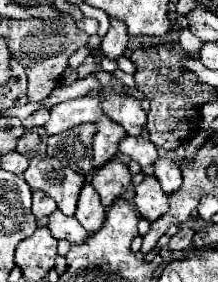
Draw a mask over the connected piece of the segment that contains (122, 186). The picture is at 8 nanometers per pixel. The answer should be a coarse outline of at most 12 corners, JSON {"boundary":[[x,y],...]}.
{"boundary":[[118,158],[98,168],[92,186],[104,208],[122,198],[132,174]]}

